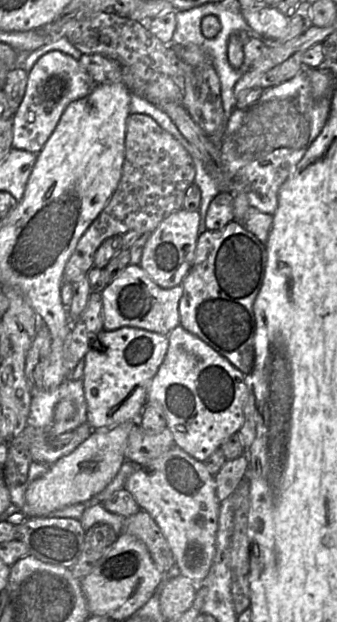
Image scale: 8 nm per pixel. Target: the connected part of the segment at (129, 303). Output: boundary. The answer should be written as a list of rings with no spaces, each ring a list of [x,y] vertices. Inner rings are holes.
[[[129,264],[101,292],[104,329],[135,327],[168,335],[172,329],[180,325],[179,301],[182,294],[181,284],[169,289],[161,288],[140,265]]]

